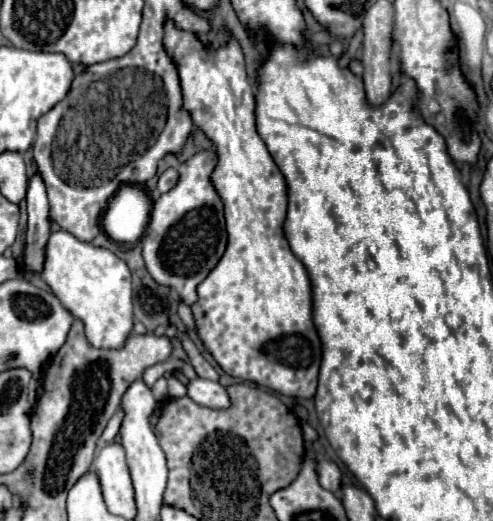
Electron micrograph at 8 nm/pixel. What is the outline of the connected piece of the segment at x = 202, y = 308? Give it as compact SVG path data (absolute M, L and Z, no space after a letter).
M166 22L164 44L178 64L184 108L192 114L194 124L216 144L218 166L212 174L212 184L224 200L224 216L228 224L228 248L220 264L200 284L198 302L192 306L200 340L226 374L272 388L284 396L312 398L316 394L322 362L322 344L312 322L312 284L304 264L292 254L284 236L288 186L256 130L256 94L244 70L242 50L238 42L232 40L226 48L218 48L214 54L204 52L196 36L176 30L172 22Z

